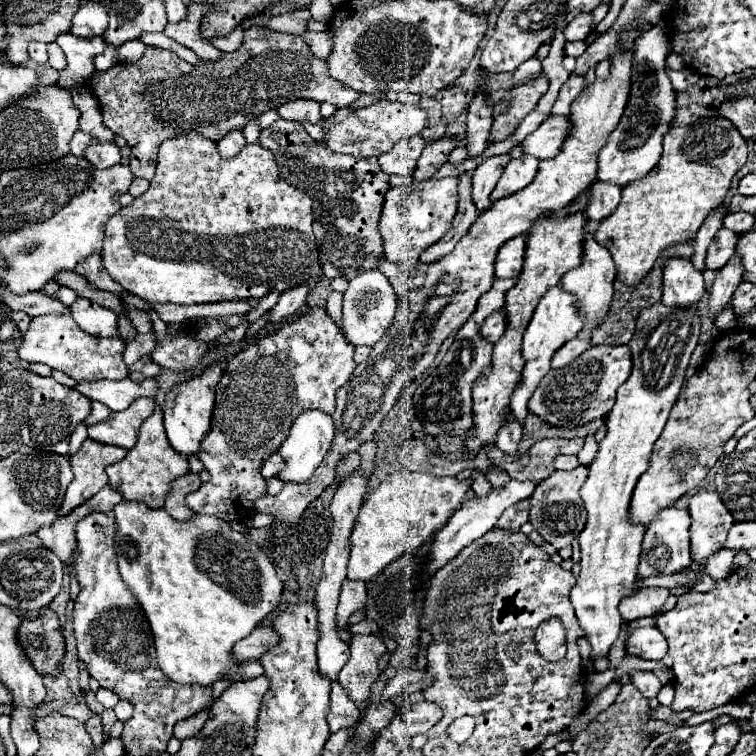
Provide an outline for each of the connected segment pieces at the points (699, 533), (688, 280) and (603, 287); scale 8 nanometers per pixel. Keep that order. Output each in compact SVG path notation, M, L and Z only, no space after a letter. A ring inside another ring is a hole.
M698 492L690 498L690 550L692 560L702 564L718 552L726 542L728 530L734 524L732 514L716 492Z
M672 258L664 266L664 294L662 304L678 306L678 308L692 308L698 306L700 298L704 296L704 280L702 272L692 266L688 258Z
M586 234L584 240L586 248L584 248L584 260L578 268L566 272L560 280L560 286L570 292L576 300L576 308L584 320L584 328L578 332L578 338L590 340L592 332L594 332L594 324L598 324L598 320L602 320L602 316L606 316L606 308L610 308L610 296L614 294L614 278L616 278L616 268L614 268L614 260L610 256L610 252L606 252L604 246L600 246L592 234Z

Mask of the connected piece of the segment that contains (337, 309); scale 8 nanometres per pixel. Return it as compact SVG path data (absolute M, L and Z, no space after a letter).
M332 290L326 298L326 310L330 314L330 318L340 326L340 316L342 316L342 292Z

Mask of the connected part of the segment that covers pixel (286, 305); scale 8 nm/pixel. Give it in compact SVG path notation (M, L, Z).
M298 284L298 288L290 288L290 292L282 292L278 298L278 304L270 310L270 322L280 322L286 316L294 314L306 300L308 284Z

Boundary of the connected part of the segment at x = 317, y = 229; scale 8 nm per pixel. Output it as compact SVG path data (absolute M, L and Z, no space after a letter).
M276 120L270 128L262 130L260 142L274 154L284 180L316 200L318 214L312 228L324 276L352 280L364 270L376 268L376 258L384 252L378 218L384 194L390 188L388 174L378 168L378 160L330 152L326 144L312 140L302 124L288 120Z

